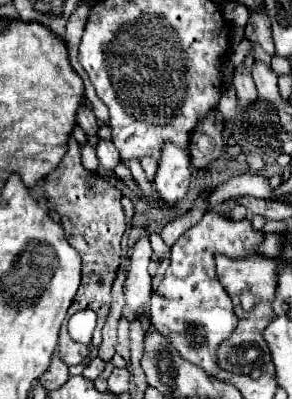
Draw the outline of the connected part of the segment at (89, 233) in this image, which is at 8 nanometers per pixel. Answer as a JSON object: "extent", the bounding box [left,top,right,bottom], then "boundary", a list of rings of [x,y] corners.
{"extent":[45,137,125,347],"boundary":[[[71,137],[69,151],[59,167],[45,179],[47,199],[55,205],[57,219],[65,229],[67,241],[81,253],[81,285],[69,307],[67,317],[81,309],[93,309],[97,313],[97,327],[91,345],[99,347],[101,329],[111,307],[111,285],[121,261],[121,237],[125,233],[125,213],[121,207],[121,191],[97,173],[87,171],[81,165],[81,147]]]}

